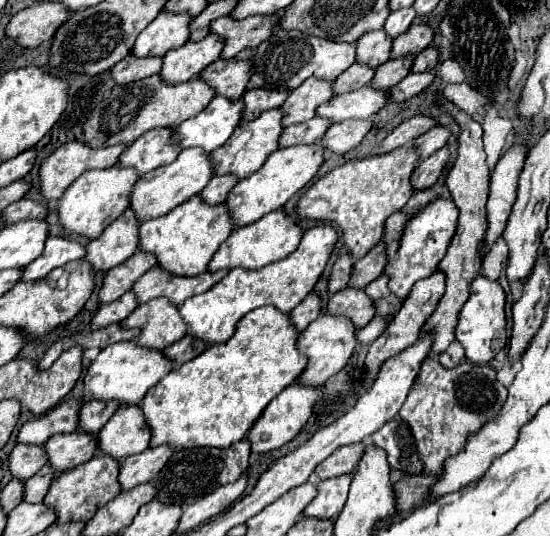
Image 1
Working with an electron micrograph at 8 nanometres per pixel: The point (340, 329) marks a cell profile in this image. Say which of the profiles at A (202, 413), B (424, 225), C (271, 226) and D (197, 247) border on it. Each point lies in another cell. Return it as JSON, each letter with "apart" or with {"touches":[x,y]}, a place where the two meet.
{"A":{"touches":[302,353]},"B":"apart","C":"apart","D":"apart"}

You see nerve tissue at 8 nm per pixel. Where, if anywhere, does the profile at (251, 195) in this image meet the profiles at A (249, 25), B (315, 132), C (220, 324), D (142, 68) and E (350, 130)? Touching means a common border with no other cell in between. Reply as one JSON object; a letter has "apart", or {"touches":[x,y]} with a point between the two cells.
{"A":"apart","B":{"touches":[298,144]},"C":"apart","D":"apart","E":{"touches":[321,146]}}

